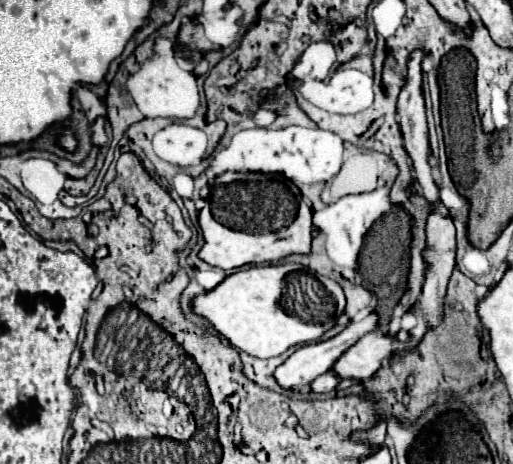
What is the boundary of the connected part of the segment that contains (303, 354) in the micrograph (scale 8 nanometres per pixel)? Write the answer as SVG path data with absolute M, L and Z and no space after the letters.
M370 312L364 320L360 320L360 322L350 322L338 336L334 336L334 338L330 338L330 340L324 340L324 342L314 342L314 344L308 344L308 346L298 348L282 366L276 368L276 380L278 380L278 384L284 386L284 388L308 390L308 386L310 386L310 382L312 382L314 378L318 378L320 374L328 372L328 370L334 366L336 358L340 358L340 354L344 354L344 350L352 348L364 334L376 330L376 326L378 326L378 312Z

